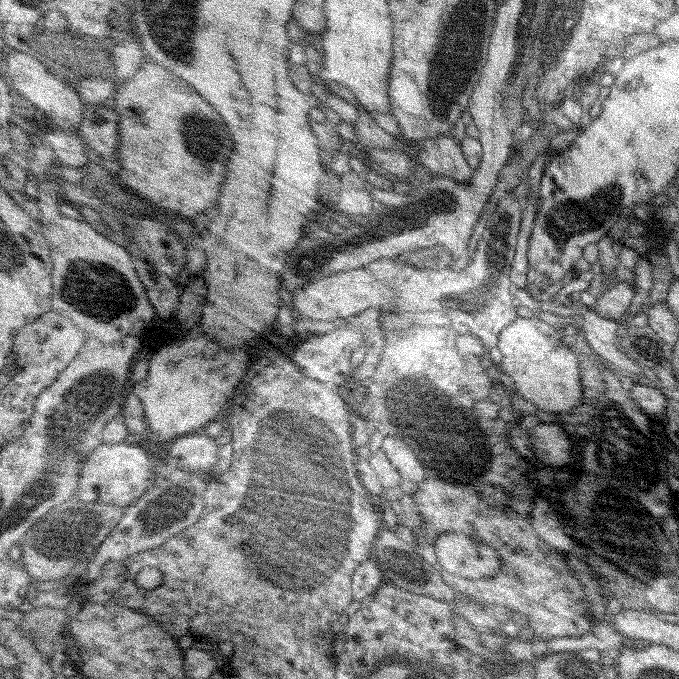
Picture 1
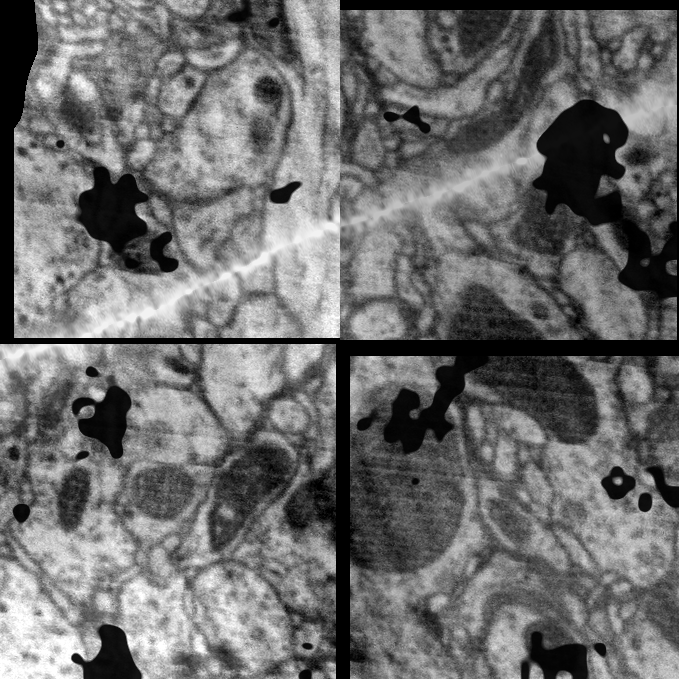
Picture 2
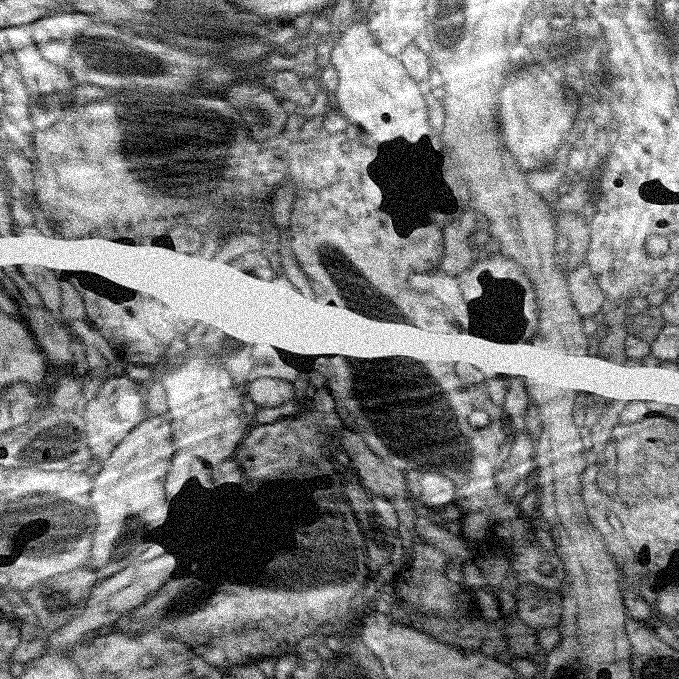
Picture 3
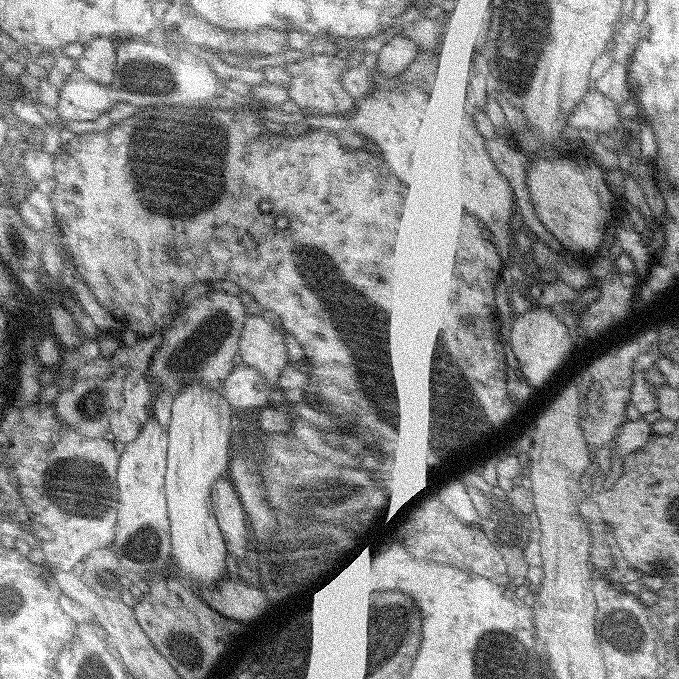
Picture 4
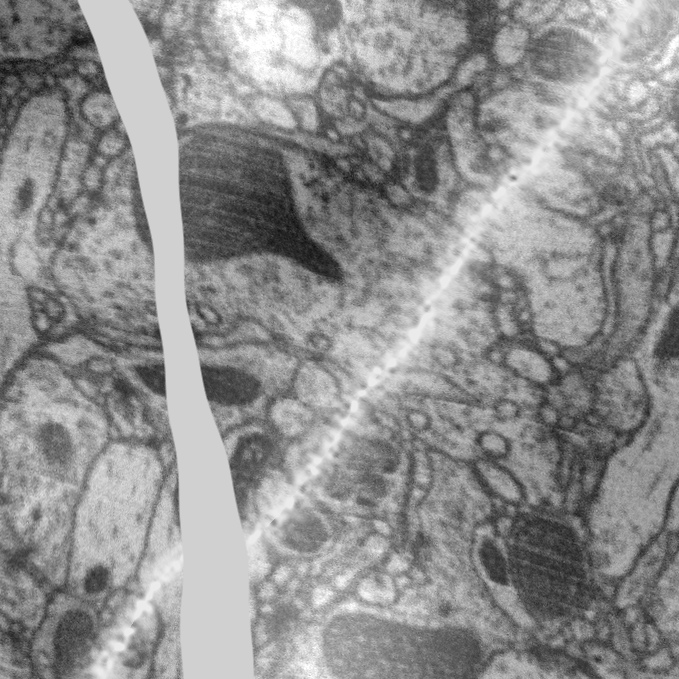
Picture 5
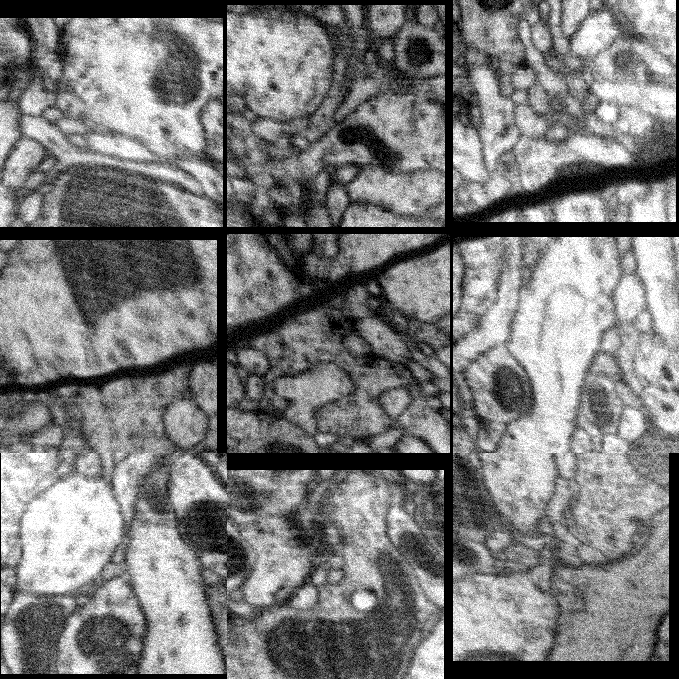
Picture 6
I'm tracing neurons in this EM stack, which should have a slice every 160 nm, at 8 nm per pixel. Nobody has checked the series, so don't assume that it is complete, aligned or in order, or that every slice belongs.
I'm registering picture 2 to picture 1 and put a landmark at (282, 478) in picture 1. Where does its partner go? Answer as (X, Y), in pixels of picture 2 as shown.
(387, 453)

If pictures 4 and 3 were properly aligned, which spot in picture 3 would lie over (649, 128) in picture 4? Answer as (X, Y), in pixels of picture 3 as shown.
(590, 32)

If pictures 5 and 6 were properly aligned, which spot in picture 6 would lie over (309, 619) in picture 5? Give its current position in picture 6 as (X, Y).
(251, 640)

